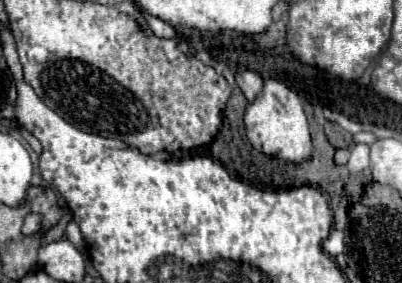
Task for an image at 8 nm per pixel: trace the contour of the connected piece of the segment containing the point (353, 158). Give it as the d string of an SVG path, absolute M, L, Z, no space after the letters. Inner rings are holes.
M352 145L352 151L350 151L350 159L346 163L350 175L358 175L360 171L364 171L370 163L370 149L368 145Z

